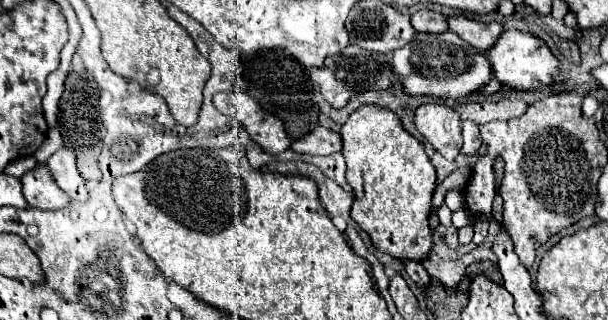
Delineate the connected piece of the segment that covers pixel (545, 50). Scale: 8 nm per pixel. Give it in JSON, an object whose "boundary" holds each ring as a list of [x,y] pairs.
{"boundary":[[[509,29],[501,35],[499,43],[487,51],[487,57],[491,59],[491,67],[495,71],[495,79],[499,79],[503,85],[519,91],[529,91],[529,89],[539,89],[545,85],[551,85],[553,79],[559,77],[559,59],[551,53],[551,49],[545,45],[543,39],[531,35],[531,33],[521,33],[515,29]]]}

